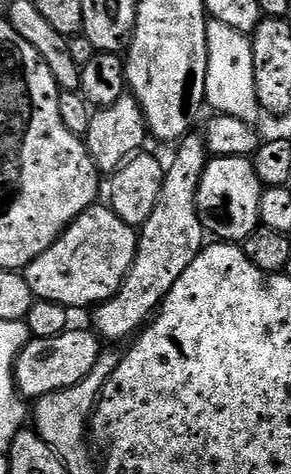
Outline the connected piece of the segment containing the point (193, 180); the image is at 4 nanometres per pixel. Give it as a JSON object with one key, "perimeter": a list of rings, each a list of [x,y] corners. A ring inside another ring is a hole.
{"perimeter":[[[187,134],[177,141],[174,161],[165,165],[166,177],[160,198],[156,198],[152,214],[148,214],[146,221],[140,225],[136,256],[120,290],[93,309],[92,328],[103,341],[111,340],[114,344],[121,340],[129,341],[157,313],[162,299],[169,294],[172,286],[176,286],[180,274],[192,266],[207,243],[208,233],[200,222],[196,194],[208,163],[208,153],[205,139],[194,135]]]}

